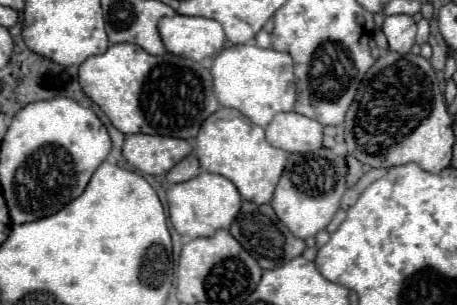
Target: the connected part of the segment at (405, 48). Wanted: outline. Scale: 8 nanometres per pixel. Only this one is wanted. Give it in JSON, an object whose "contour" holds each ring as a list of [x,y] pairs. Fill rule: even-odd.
{"contour":[[[387,16],[383,22],[383,32],[387,36],[391,50],[407,54],[415,44],[417,24],[411,16]]]}

